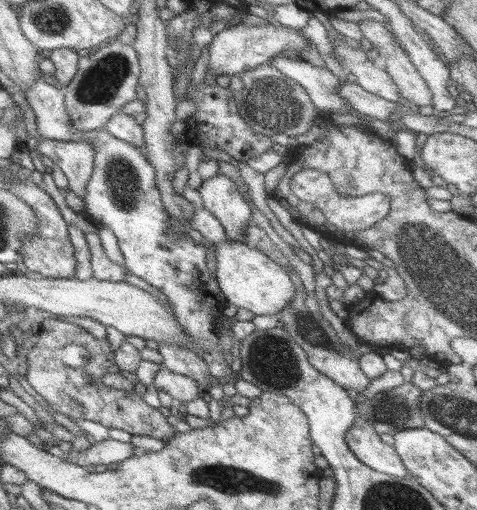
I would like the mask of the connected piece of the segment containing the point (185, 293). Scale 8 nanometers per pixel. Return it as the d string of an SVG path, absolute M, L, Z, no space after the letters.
M37 80L24 94L28 107L36 116L41 137L92 143L96 152L93 173L84 198L84 211L101 229L112 230L124 257L124 267L166 297L177 323L192 342L197 355L206 360L212 377L218 380L235 375L226 363L224 353L214 349L214 344L219 342L216 321L223 317L222 311L228 304L218 287L214 272L210 272L206 266L206 249L214 247L214 244L195 243L189 235L178 238L176 242L166 238L164 231L170 222L157 189L156 171L147 155L138 147L116 139L103 128L95 132L76 132L64 106L65 92L44 80Z

